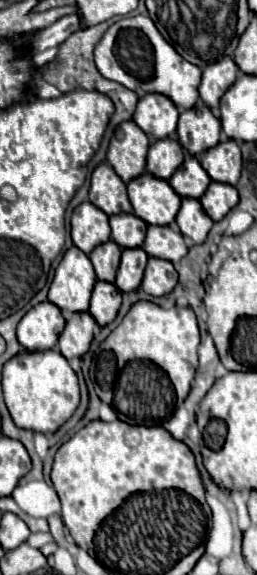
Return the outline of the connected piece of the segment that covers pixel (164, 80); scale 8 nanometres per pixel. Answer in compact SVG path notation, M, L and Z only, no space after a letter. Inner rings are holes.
M124 16L114 22L96 44L94 60L102 76L120 82L136 92L162 92L178 108L194 108L198 102L198 84L202 72L196 64L184 60L172 44L164 40L150 16Z

